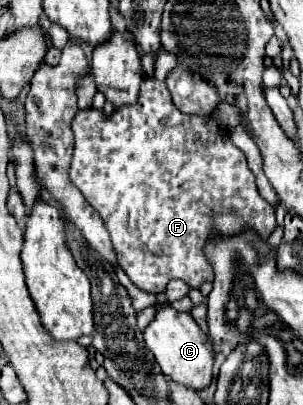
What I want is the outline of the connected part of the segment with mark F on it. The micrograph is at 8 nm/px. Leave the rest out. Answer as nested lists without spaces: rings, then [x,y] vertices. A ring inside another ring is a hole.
[[[147,77],[141,83],[137,105],[115,109],[109,119],[97,109],[79,111],[71,129],[75,133],[75,153],[69,177],[89,205],[101,215],[115,253],[119,255],[119,265],[143,291],[165,291],[169,279],[183,279],[195,289],[199,289],[203,281],[211,281],[213,269],[203,255],[203,245],[211,229],[217,229],[223,235],[235,235],[249,223],[267,239],[269,225],[271,231],[277,225],[273,207],[257,191],[255,175],[247,167],[245,153],[229,141],[225,131],[221,131],[211,117],[203,119],[175,109],[169,89],[153,77]],[[139,135],[143,135],[143,145],[137,141]]]

